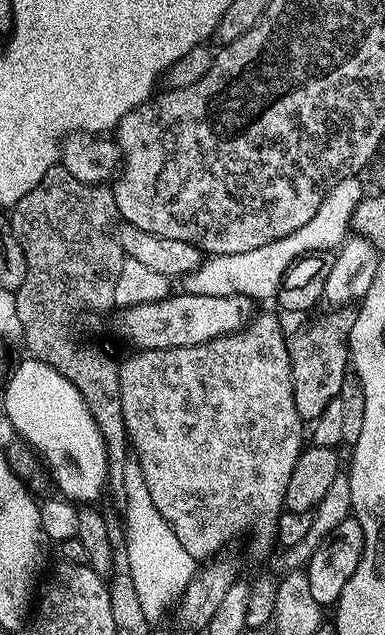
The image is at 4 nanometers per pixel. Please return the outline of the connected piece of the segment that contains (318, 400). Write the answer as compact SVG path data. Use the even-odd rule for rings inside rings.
M336 307L325 317L308 325L296 338L291 338L288 354L292 360L292 386L294 387L294 407L306 423L311 423L322 415L326 403L339 397L342 391L342 379L350 372L348 356L348 336L354 327L356 309Z

